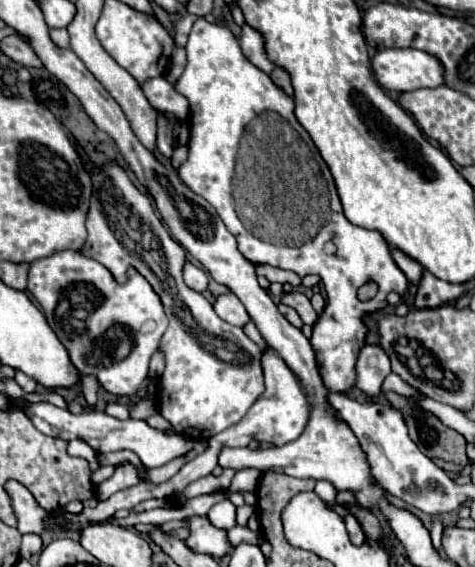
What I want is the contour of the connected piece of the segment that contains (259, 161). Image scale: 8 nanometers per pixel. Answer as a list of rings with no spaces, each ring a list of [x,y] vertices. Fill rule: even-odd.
[[[198,18],[190,32],[186,52],[188,64],[174,88],[190,102],[190,146],[188,160],[180,166],[178,174],[192,192],[200,194],[216,208],[226,228],[236,236],[238,250],[252,264],[274,266],[274,262],[304,262],[306,274],[318,274],[324,278],[328,302],[312,326],[310,344],[316,354],[324,386],[330,392],[346,394],[356,384],[356,360],[368,334],[364,316],[384,310],[388,306],[386,296],[390,292],[404,296],[408,280],[392,260],[390,246],[384,236],[376,230],[354,226],[344,216],[330,170],[322,162],[322,156],[316,156],[316,146],[308,132],[304,132],[294,118],[292,98],[286,96],[268,74],[258,70],[242,54],[234,34],[220,24],[210,24],[204,18]],[[366,282],[376,282],[378,294],[368,302],[360,302],[358,288]]]

